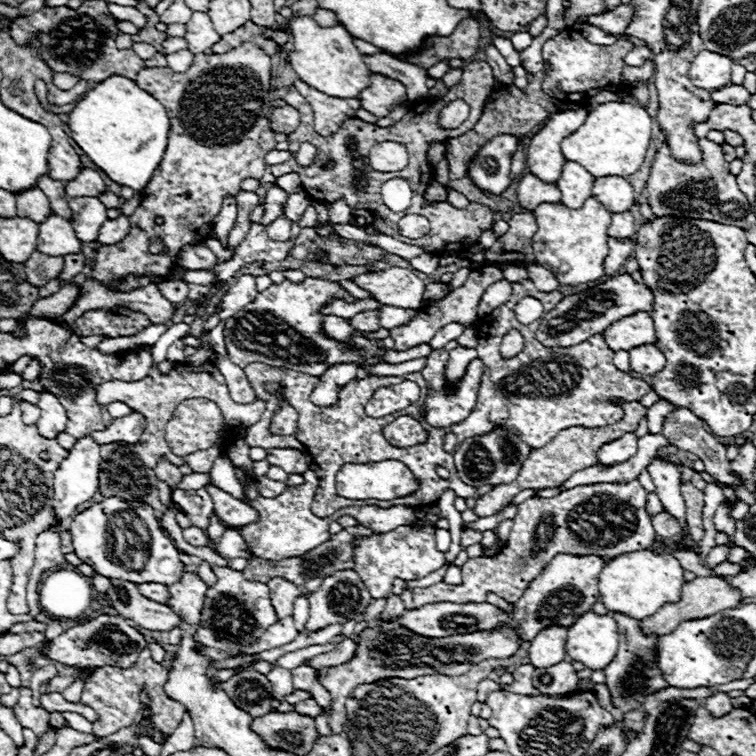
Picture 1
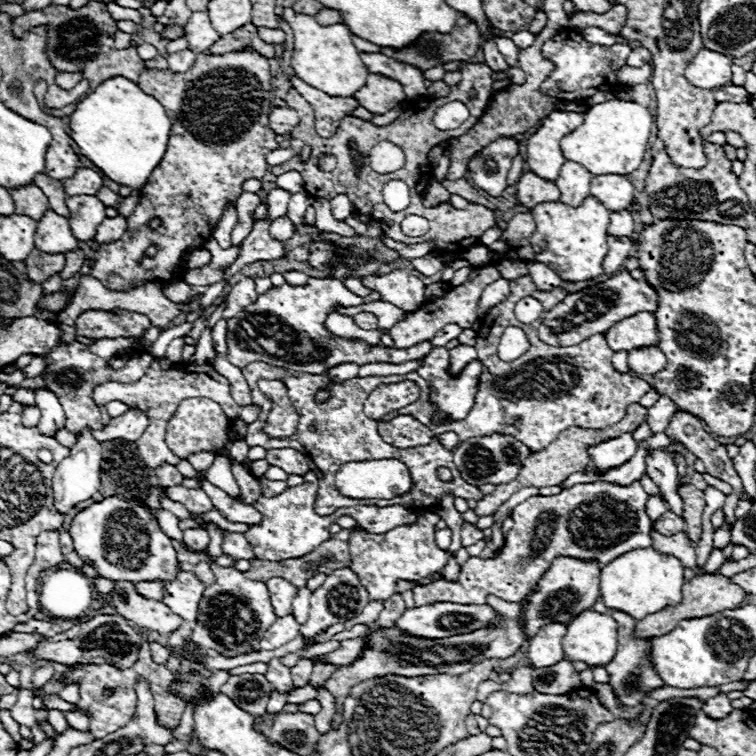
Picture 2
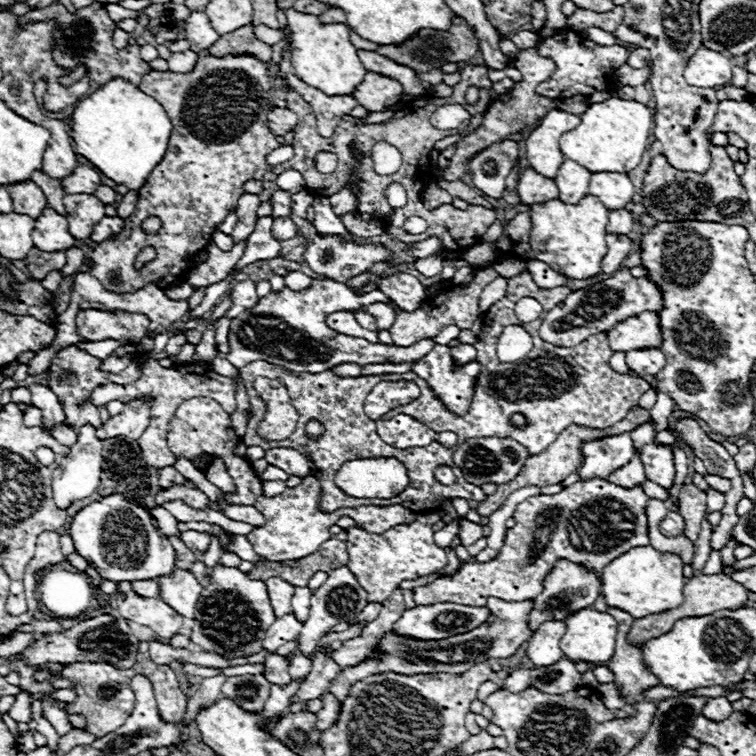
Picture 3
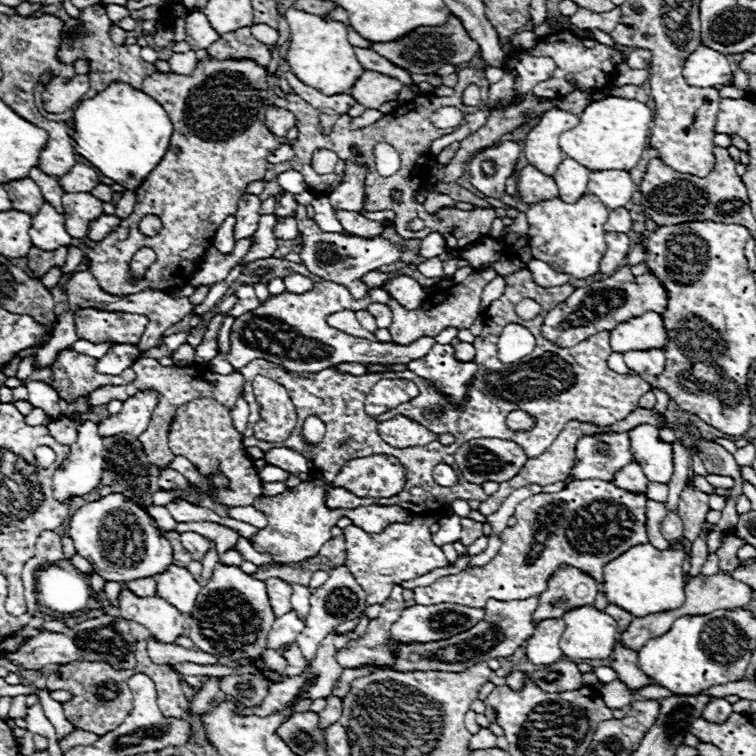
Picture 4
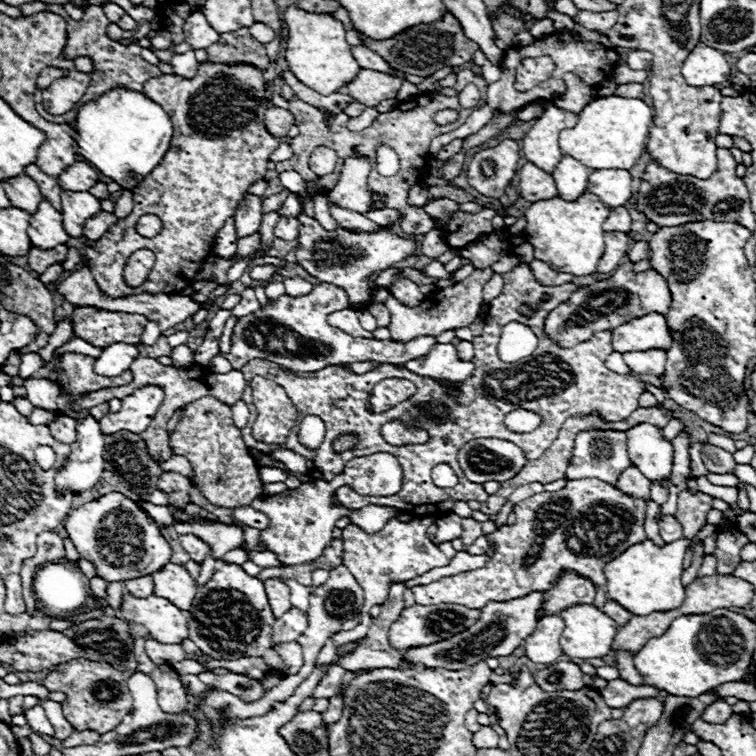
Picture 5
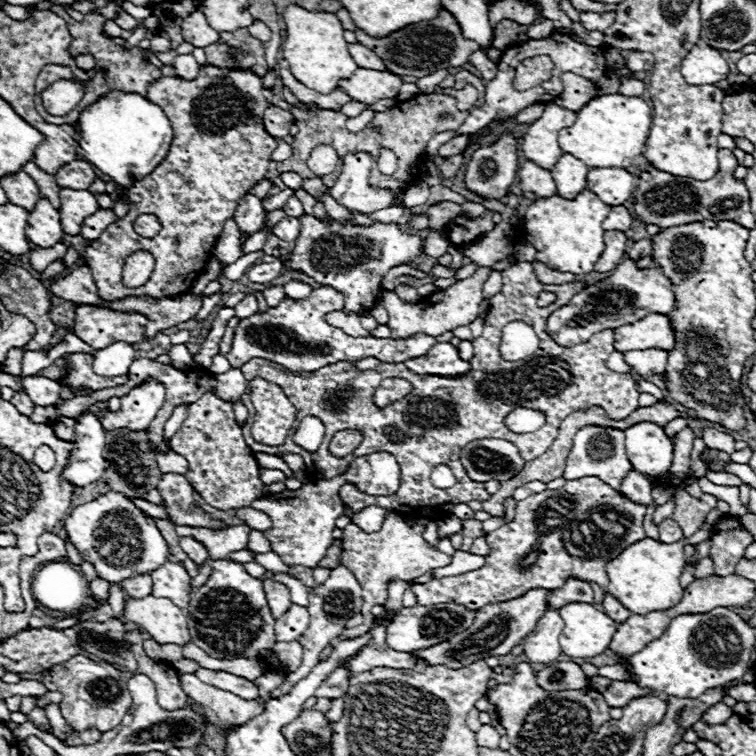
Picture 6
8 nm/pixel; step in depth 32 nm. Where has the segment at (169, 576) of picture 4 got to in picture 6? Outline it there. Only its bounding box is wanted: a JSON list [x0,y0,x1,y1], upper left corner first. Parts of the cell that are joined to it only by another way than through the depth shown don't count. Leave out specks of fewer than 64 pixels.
[150,560,192,608]

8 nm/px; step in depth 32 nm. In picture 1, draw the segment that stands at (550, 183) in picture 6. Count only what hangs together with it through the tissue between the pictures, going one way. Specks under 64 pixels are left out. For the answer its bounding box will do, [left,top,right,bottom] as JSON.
[518,174,560,210]

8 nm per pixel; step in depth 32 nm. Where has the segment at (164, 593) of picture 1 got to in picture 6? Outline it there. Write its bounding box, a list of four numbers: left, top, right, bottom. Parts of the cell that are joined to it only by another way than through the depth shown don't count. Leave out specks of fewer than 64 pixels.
[120,574,152,598]

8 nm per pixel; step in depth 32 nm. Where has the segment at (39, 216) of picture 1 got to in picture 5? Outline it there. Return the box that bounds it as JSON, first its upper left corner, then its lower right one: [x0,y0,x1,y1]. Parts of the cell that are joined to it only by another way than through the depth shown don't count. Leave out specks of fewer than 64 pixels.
[2,174,42,214]

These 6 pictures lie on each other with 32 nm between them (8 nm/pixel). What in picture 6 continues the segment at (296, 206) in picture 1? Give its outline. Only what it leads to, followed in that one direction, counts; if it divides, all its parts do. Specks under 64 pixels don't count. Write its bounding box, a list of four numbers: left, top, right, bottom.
[292,216,422,312]

